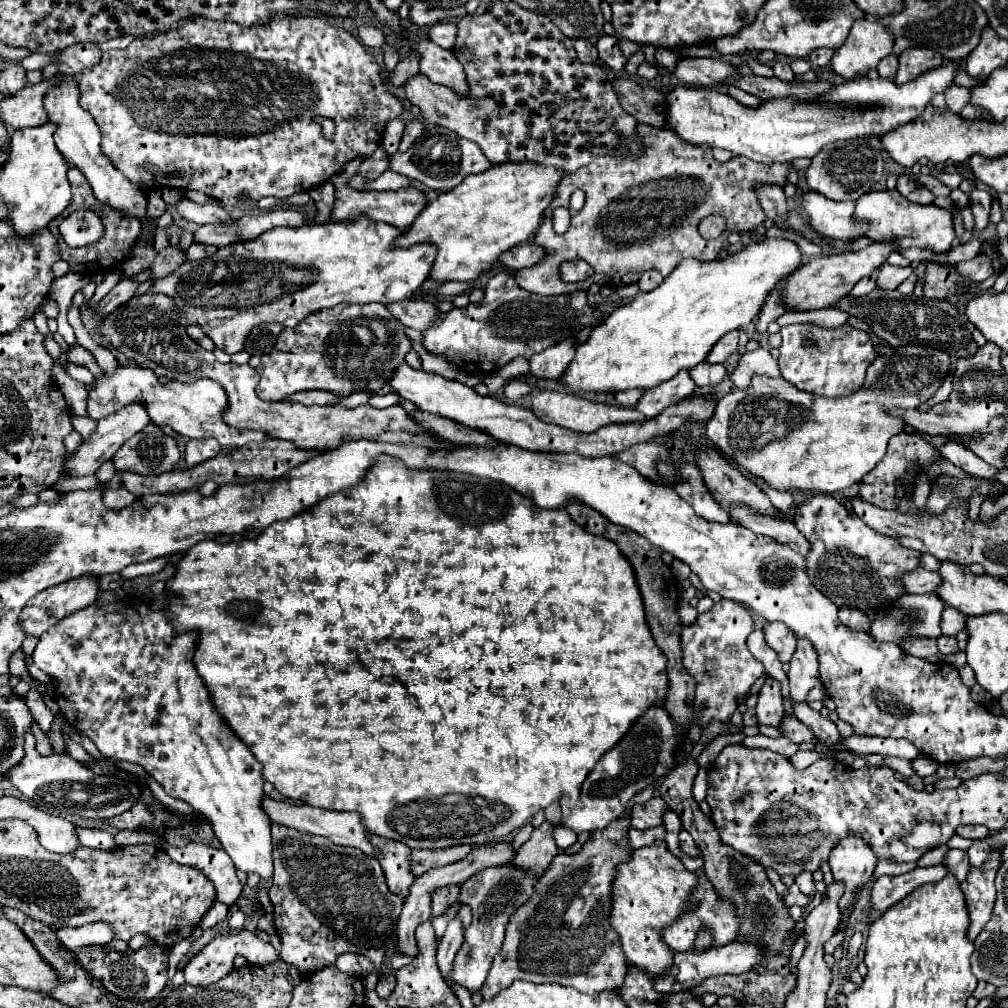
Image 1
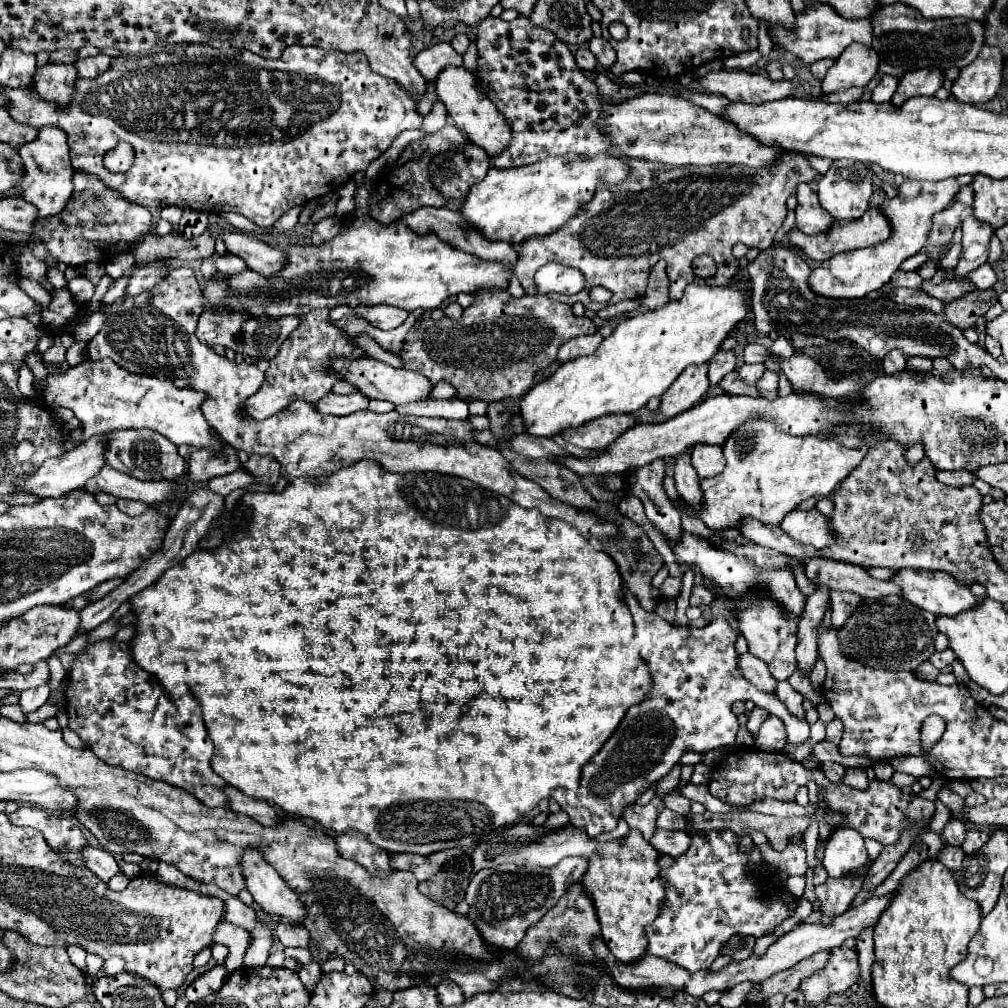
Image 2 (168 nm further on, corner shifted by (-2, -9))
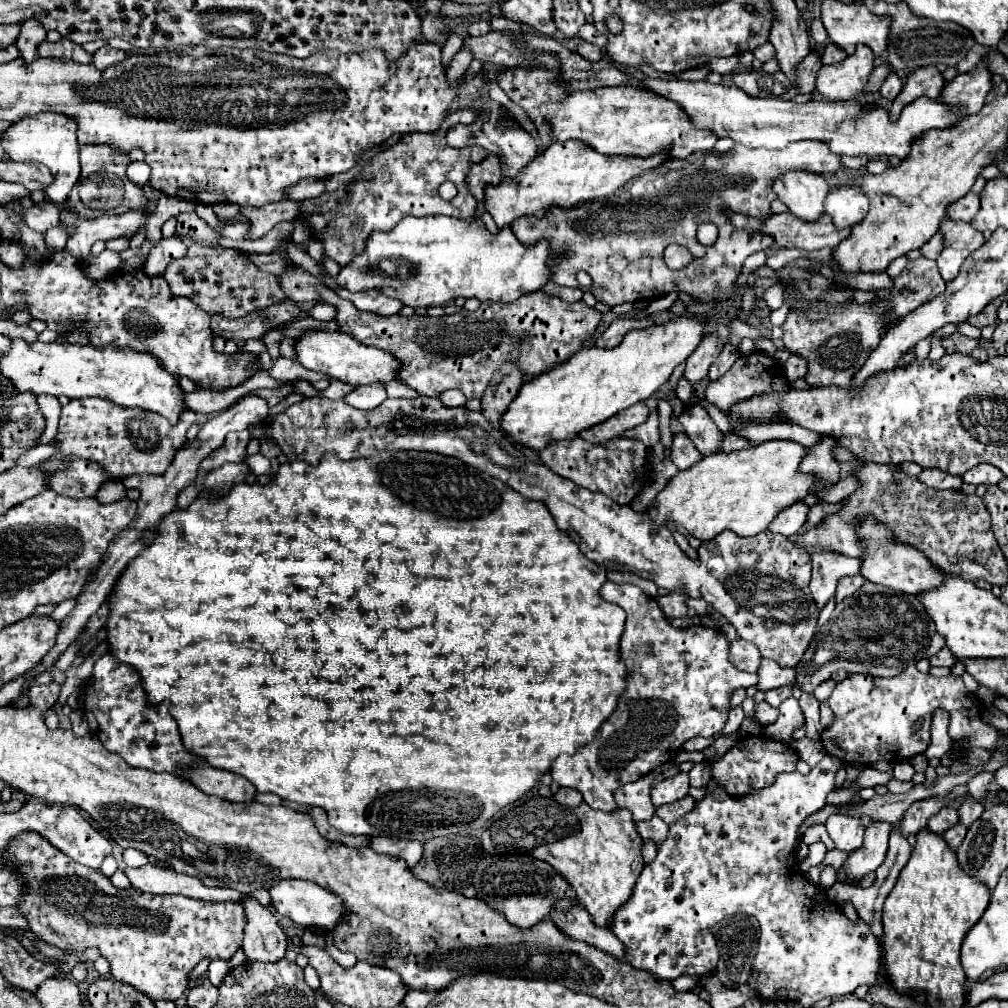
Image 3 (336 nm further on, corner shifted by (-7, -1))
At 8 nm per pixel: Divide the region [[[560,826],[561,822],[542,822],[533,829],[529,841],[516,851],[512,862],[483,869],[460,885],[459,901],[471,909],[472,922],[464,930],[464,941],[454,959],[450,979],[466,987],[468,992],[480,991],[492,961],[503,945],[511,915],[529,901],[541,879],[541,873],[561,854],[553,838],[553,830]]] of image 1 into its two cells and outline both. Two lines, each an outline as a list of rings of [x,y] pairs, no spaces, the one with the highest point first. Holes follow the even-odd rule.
[[[546,820],[533,829],[529,841],[516,851],[512,865],[529,870],[533,874],[544,872],[553,859],[561,854],[553,838],[553,830],[560,826],[561,822],[554,824]]]
[[[510,862],[483,869],[460,885],[459,901],[471,909],[472,922],[464,930],[464,941],[454,959],[451,981],[460,983],[468,992],[480,991],[492,961],[503,945],[511,915],[529,901],[541,876],[541,873],[533,874]]]

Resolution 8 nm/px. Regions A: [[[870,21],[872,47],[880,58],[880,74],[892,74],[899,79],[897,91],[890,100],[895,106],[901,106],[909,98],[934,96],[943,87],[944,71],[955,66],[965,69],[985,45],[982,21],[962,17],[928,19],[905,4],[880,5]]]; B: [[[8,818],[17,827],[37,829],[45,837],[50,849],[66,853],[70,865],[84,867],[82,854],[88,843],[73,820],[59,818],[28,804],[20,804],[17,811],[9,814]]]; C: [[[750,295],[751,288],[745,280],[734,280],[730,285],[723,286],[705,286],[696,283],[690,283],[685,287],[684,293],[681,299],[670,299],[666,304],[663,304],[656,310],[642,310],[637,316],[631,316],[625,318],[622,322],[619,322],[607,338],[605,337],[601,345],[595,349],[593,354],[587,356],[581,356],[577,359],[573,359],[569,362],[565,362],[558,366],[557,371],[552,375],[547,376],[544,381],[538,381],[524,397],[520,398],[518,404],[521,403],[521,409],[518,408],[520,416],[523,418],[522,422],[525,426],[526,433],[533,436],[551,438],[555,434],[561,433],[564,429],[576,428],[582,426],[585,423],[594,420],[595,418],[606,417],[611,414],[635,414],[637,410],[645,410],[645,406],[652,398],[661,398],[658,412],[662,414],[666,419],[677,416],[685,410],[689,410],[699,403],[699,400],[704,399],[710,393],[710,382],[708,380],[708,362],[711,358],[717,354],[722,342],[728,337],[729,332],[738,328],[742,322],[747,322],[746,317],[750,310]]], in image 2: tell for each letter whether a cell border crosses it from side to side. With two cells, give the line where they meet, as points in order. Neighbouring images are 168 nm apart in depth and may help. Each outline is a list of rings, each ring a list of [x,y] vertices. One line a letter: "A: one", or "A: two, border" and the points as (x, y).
A: two, border (943, 71), (933, 66), (924, 66), (910, 69), (900, 79)
B: one
C: two, border (707, 363), (689, 365), (659, 396)

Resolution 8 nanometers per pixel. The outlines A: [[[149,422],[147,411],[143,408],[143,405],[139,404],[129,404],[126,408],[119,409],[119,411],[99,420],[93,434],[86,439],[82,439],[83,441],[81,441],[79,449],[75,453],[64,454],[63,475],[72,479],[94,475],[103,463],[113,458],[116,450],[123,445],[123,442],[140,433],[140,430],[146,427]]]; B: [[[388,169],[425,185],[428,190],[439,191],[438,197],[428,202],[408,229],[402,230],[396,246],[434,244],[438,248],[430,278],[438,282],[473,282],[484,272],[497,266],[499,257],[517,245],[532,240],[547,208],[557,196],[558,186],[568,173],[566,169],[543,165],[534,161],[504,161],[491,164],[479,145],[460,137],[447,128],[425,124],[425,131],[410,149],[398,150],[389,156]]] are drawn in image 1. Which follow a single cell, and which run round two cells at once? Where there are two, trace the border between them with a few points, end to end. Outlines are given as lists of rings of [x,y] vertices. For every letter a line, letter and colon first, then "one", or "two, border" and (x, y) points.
A: one
B: two, border (492, 164), (482, 172), (468, 174), (458, 184), (440, 194)

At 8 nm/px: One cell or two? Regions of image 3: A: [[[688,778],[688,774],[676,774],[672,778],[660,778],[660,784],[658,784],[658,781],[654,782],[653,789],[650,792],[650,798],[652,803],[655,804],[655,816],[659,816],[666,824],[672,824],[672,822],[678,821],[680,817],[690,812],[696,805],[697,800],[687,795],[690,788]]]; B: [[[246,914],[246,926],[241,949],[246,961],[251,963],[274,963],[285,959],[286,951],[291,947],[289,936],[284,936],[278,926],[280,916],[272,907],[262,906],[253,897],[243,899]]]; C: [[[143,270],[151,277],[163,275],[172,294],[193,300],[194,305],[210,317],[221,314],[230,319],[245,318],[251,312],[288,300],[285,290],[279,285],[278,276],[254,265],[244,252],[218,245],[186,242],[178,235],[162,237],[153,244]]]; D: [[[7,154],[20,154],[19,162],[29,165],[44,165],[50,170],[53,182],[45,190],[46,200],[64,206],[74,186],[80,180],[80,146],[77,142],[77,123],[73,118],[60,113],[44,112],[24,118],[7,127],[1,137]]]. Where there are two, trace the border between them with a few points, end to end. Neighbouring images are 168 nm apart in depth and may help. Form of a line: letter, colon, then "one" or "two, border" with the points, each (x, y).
A: two, border (686, 795), (679, 797), (673, 802), (655, 806)
B: one
C: two, border (188, 242), (185, 253), (173, 260), (165, 268), (163, 274)
D: one

